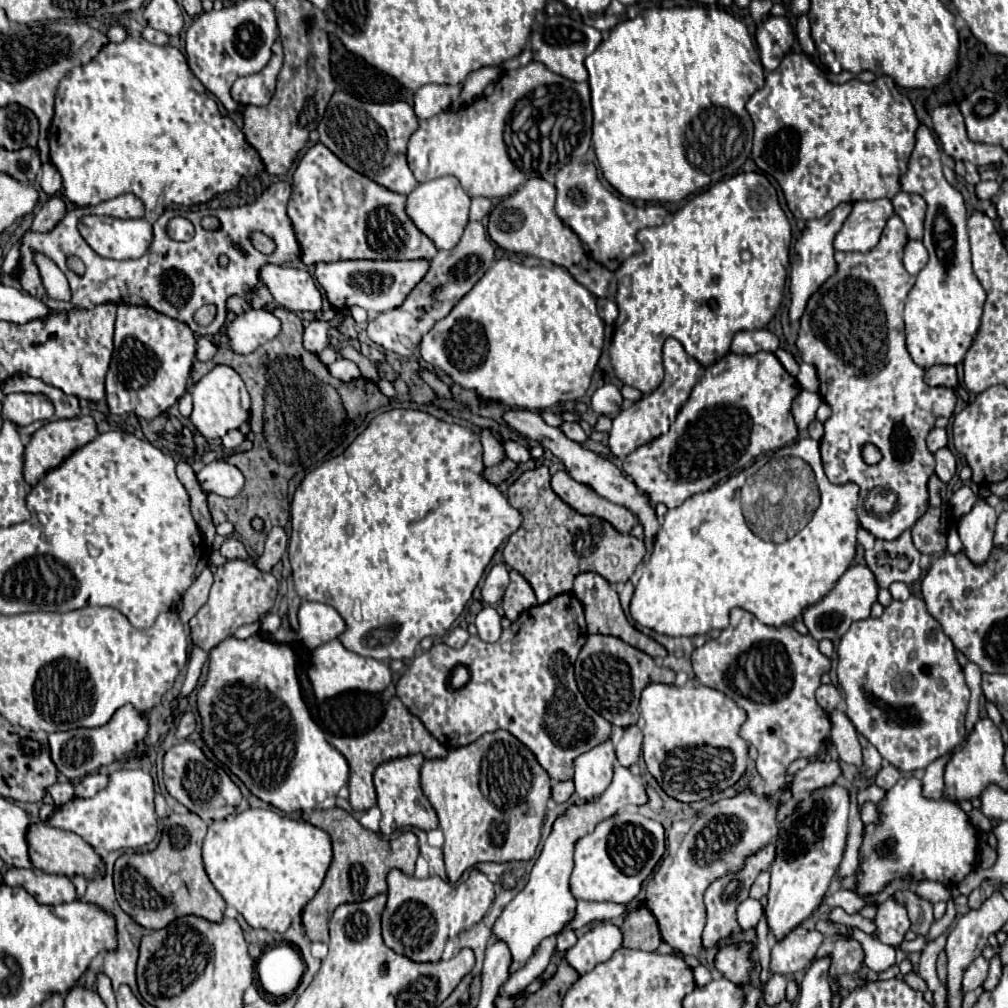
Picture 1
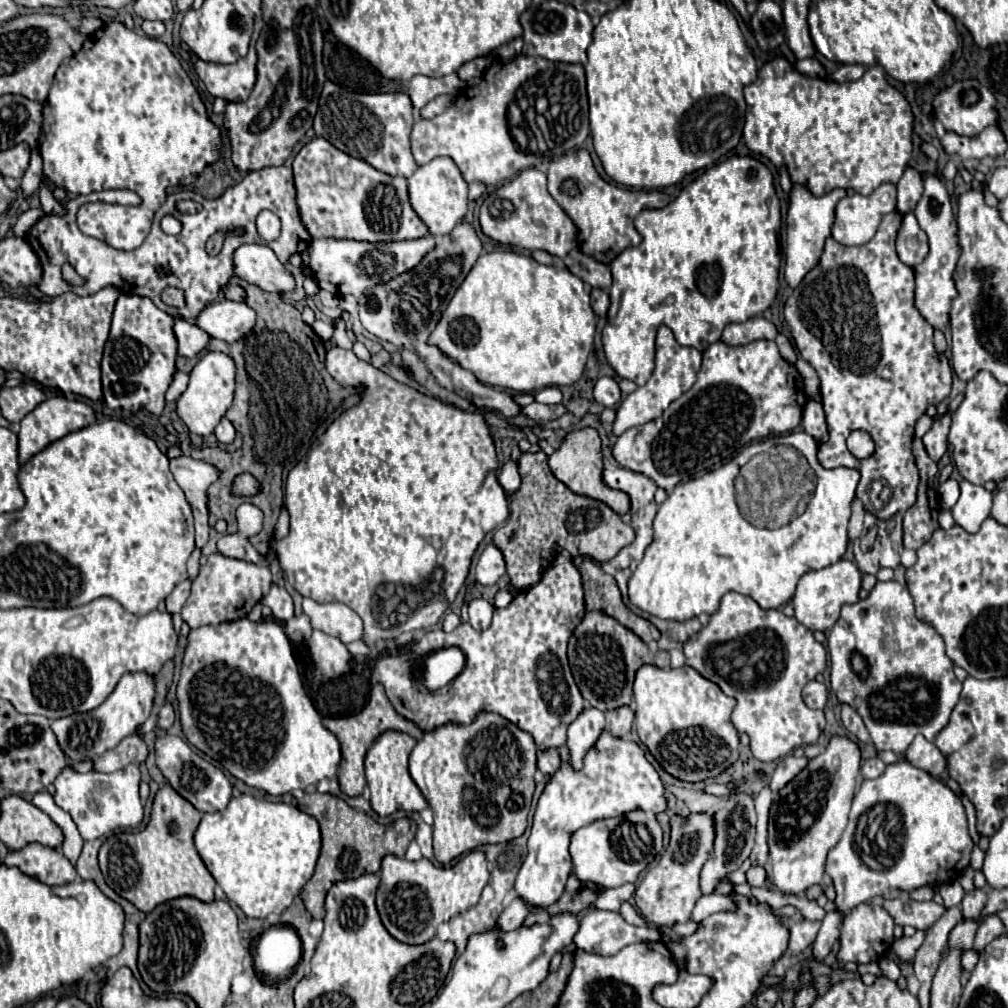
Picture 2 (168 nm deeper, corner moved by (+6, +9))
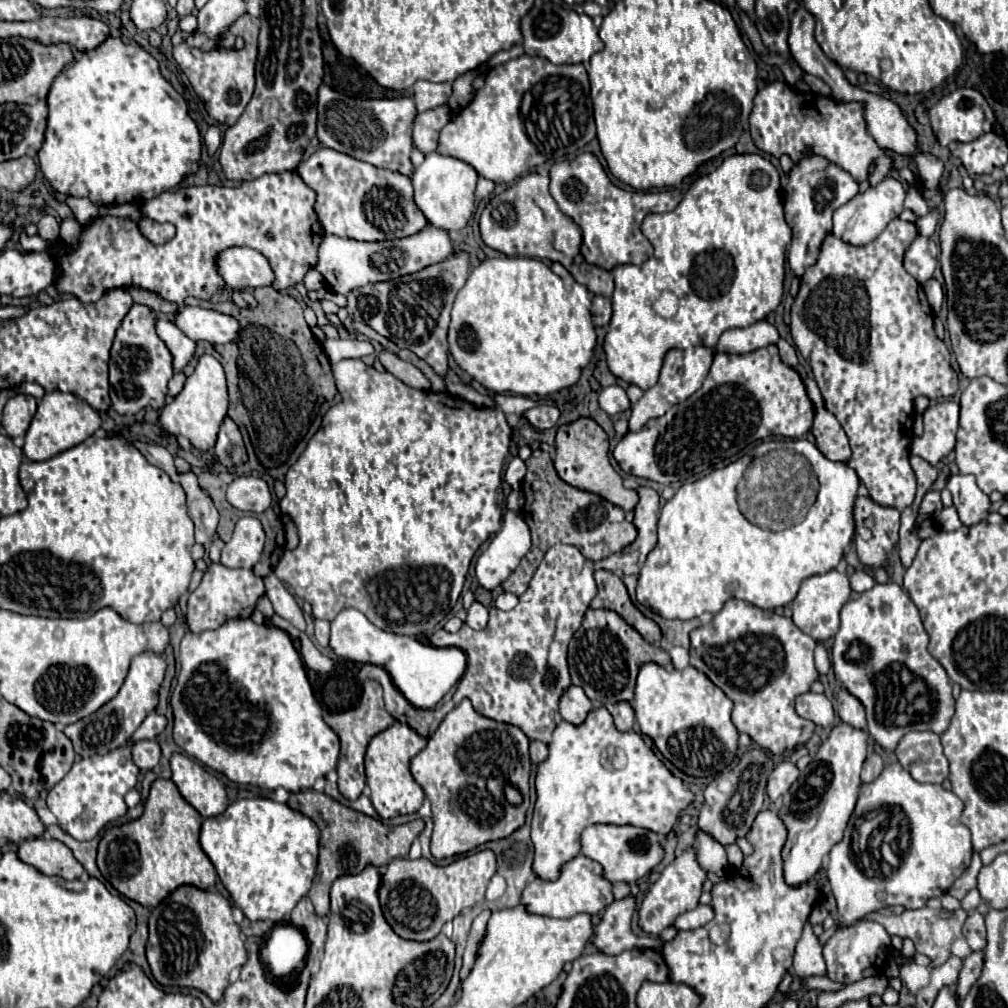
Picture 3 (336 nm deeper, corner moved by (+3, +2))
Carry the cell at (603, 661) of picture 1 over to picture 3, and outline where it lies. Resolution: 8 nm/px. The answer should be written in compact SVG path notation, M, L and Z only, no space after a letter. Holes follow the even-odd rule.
M588 609L584 613L582 625L568 645L572 683L580 685L594 705L632 701L638 669L648 661L670 667L670 655L664 649L646 643L646 639L640 637L636 629L632 629L616 611L610 609Z

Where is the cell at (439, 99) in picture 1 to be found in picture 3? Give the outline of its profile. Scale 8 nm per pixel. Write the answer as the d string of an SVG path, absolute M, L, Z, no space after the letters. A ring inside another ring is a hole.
M416 81L412 85L412 97L416 103L416 109L430 111L440 105L448 103L448 97L452 95L450 83L432 83L432 81Z

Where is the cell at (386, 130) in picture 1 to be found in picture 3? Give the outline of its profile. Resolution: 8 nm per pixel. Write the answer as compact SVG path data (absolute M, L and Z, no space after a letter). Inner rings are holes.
M328 85L318 87L318 133L316 137L324 147L346 153L354 159L366 161L376 167L392 169L402 175L412 175L412 123L416 107L410 97L400 99L356 99L342 95ZM368 139L368 145L364 143ZM368 147L368 149L366 149Z

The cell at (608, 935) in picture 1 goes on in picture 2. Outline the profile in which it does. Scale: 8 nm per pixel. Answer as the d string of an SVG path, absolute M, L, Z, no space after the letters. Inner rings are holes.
M591 908L583 914L573 942L579 950L599 956L613 956L623 946L635 942L657 942L659 938L661 936L657 930L631 926L617 912Z

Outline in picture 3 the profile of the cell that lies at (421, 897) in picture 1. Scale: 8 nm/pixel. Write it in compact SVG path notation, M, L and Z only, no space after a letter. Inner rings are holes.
M488 849L460 857L446 867L420 859L394 859L380 885L380 903L390 927L404 939L430 941L440 933L440 927L454 919L462 909L484 901L484 891L496 873L496 855Z

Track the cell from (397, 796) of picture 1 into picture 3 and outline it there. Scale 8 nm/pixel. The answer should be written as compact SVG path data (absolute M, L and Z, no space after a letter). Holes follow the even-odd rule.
M394 721L392 727L374 735L366 749L366 783L372 789L370 801L382 819L390 819L396 815L414 813L420 809L424 801L422 787L414 781L410 773L410 759L426 747L426 739L412 731L412 727Z

